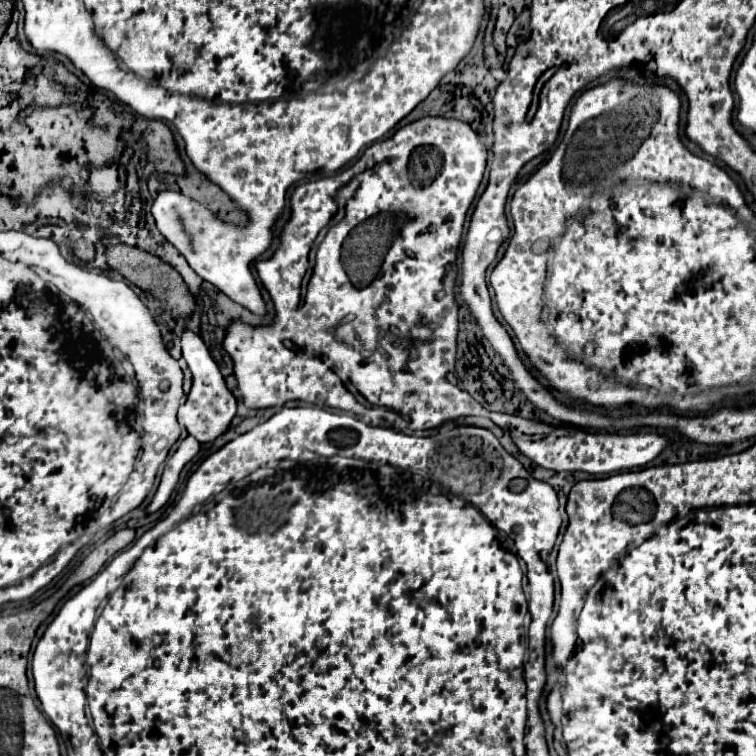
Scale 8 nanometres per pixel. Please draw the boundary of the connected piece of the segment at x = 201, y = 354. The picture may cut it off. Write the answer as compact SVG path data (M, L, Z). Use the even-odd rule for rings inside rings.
M190 330L184 332L182 354L184 354L184 360L186 360L188 368L194 374L194 382L192 382L192 390L186 396L186 402L184 402L184 405L180 405L178 409L178 422L182 430L186 429L188 434L194 436L198 442L216 440L218 436L222 436L230 428L230 422L232 422L232 418L236 416L236 410L238 410L238 402L234 398L234 394L228 390L218 364L210 356L210 350L202 342L200 336L196 336Z

